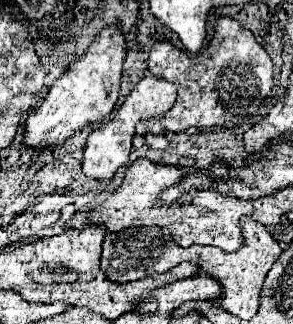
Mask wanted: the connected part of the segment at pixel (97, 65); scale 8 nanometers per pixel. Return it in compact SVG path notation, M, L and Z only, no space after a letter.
M121 23L103 27L101 33L97 33L95 41L83 53L83 57L69 65L69 69L47 89L47 95L41 101L41 105L29 113L25 127L27 129L25 145L31 145L35 149L51 147L71 137L83 125L103 121L117 103L125 55L127 45L125 35L121 31Z

